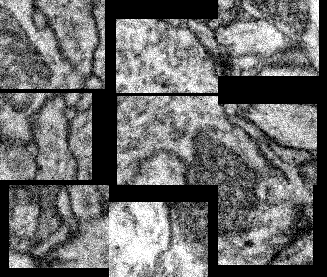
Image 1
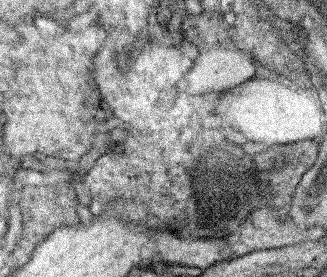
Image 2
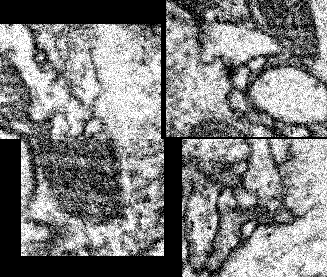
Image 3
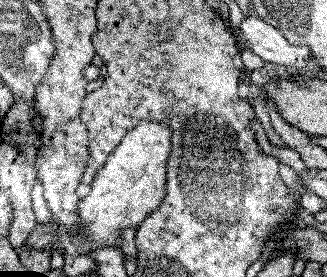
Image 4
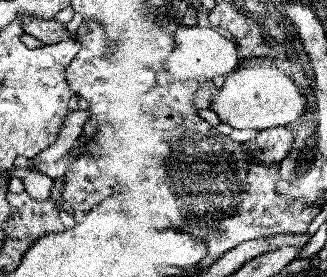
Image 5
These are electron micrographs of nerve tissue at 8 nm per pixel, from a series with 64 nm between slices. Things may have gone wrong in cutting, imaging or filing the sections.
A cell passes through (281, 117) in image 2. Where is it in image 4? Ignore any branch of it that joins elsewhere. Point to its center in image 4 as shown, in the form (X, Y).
(323, 109)

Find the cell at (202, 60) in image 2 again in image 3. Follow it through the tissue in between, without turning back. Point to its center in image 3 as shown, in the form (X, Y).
(237, 45)

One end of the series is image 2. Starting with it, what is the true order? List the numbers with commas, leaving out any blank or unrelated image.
2, 5, 3, 1, 4

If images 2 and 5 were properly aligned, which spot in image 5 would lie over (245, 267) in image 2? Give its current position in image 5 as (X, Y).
(232, 261)

